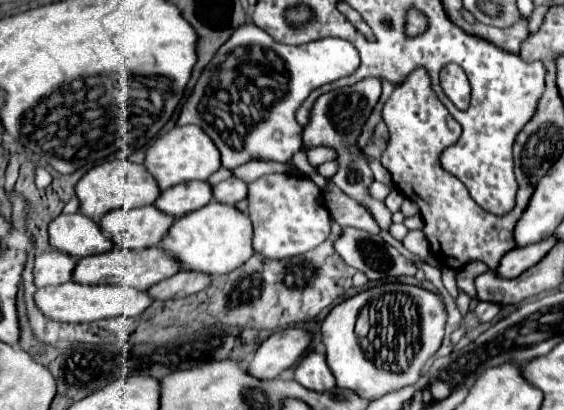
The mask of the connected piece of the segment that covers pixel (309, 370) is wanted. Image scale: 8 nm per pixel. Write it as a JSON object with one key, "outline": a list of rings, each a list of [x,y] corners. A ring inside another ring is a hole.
{"outline":[[[309,352],[299,362],[299,366],[295,368],[295,380],[315,392],[327,392],[337,386],[335,378],[325,362],[325,356],[317,354],[317,352]]]}

